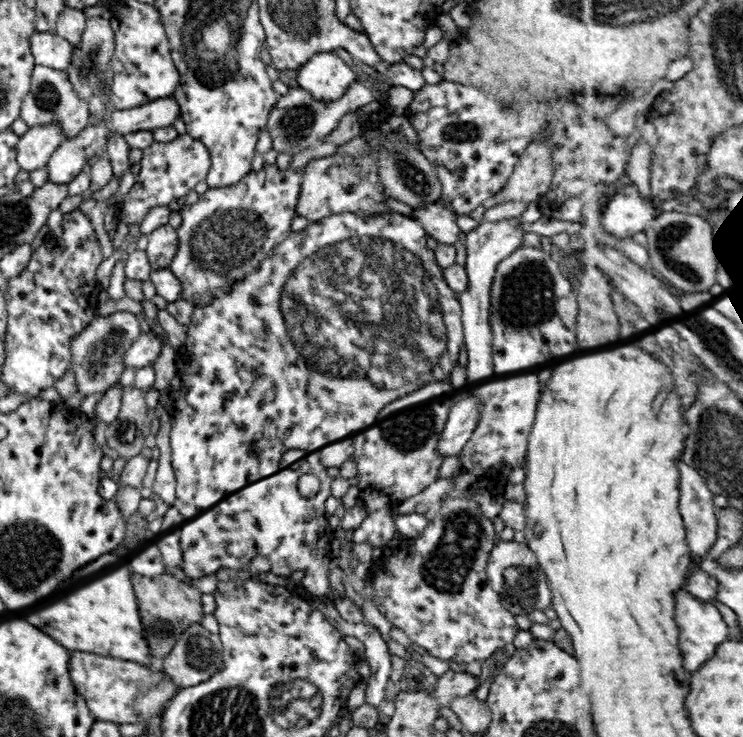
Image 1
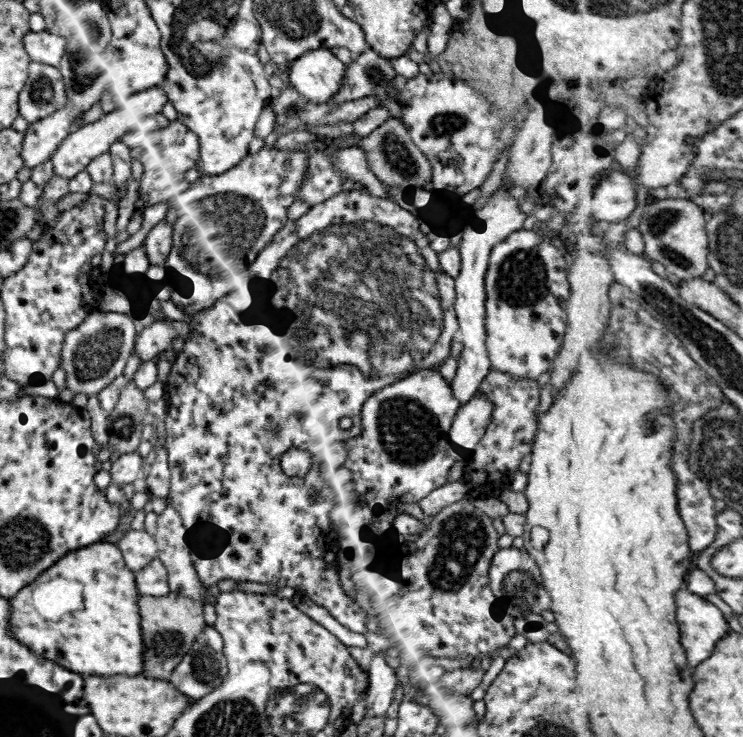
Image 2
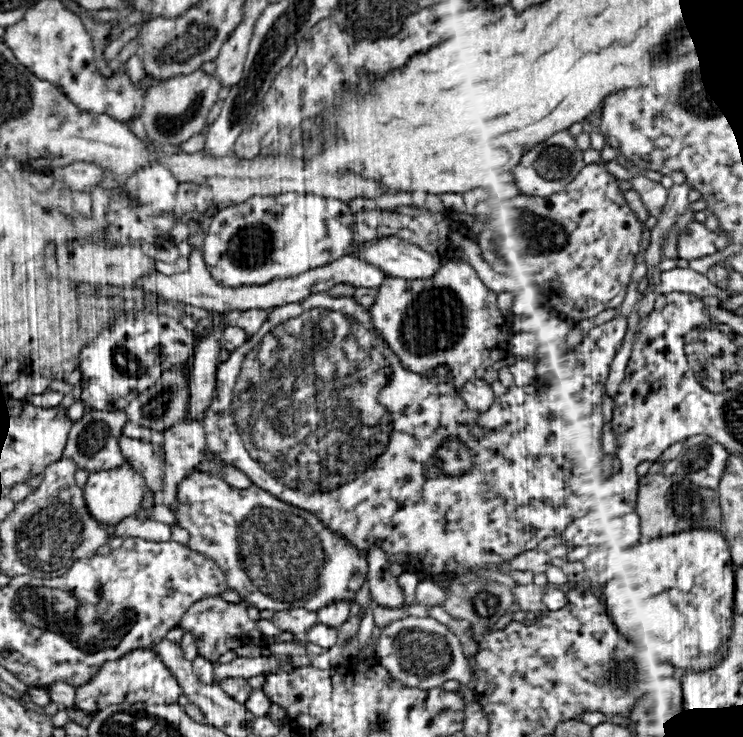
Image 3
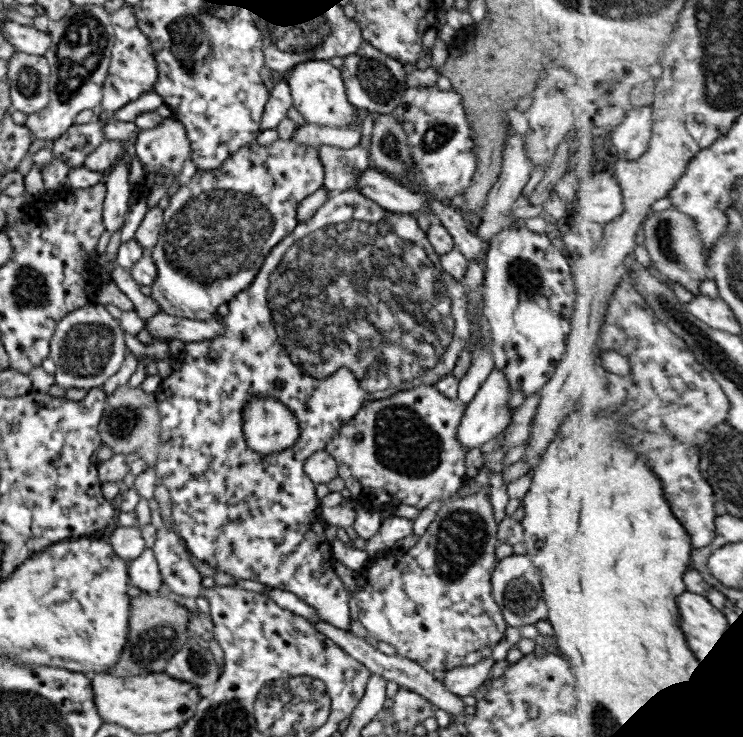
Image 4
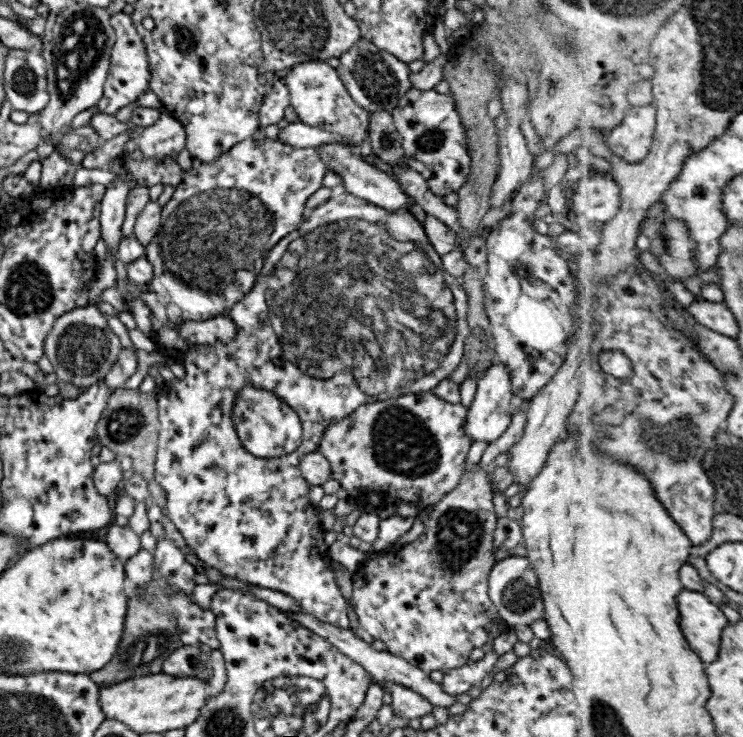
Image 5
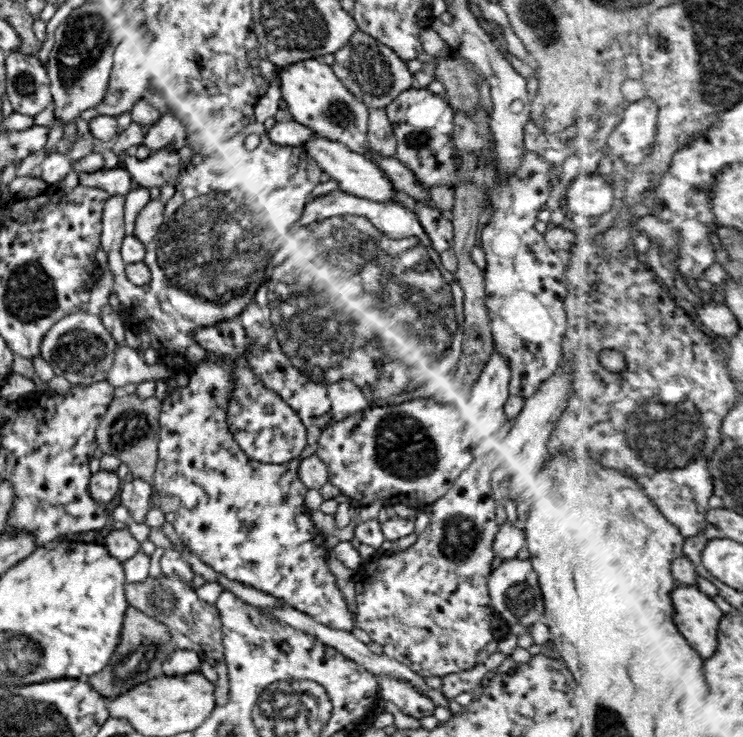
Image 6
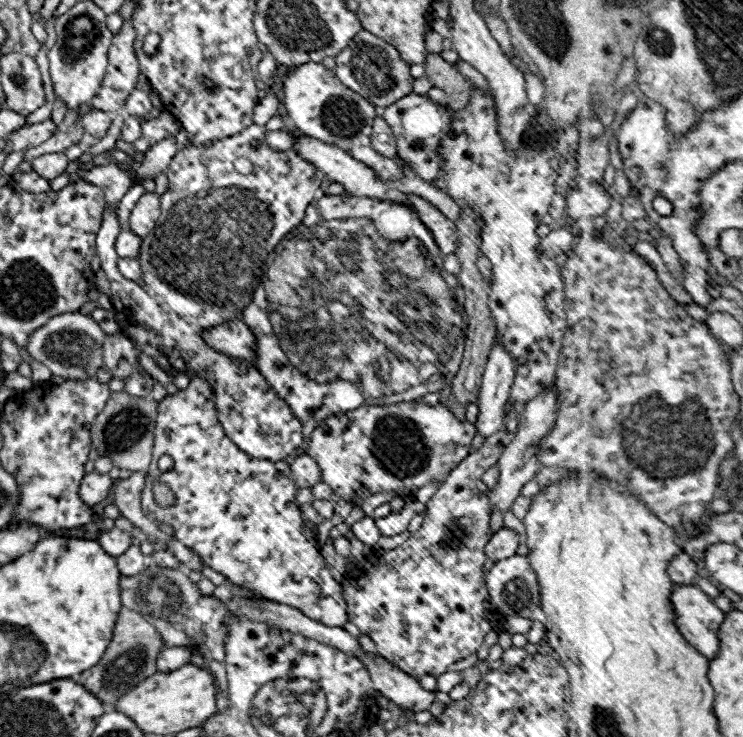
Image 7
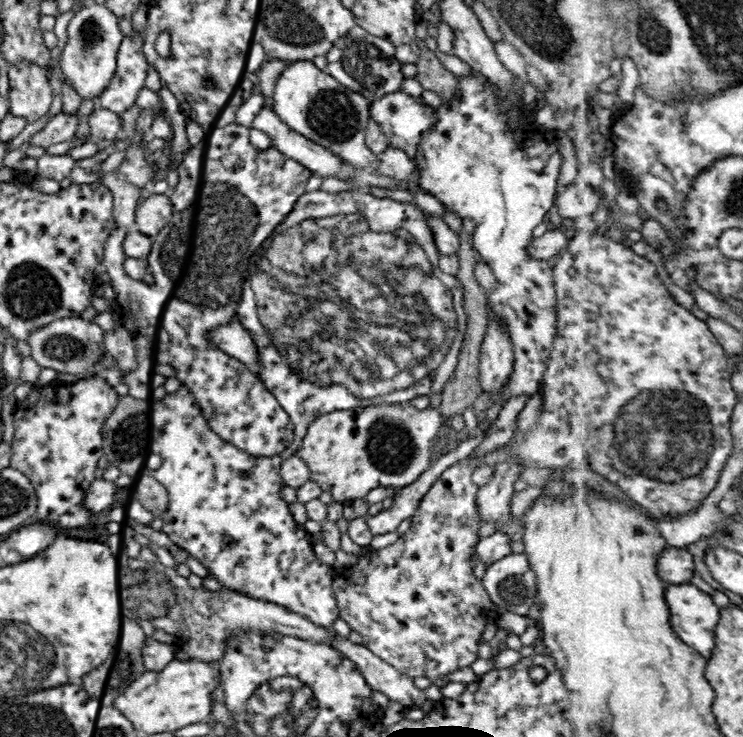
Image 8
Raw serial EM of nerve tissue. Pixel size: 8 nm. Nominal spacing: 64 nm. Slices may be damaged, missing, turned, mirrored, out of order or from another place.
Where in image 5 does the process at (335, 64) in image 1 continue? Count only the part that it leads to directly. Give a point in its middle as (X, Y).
(317, 93)

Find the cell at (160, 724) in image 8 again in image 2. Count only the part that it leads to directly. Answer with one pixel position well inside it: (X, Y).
(139, 708)

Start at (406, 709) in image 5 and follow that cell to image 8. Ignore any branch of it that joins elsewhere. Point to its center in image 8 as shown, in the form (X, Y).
(382, 679)

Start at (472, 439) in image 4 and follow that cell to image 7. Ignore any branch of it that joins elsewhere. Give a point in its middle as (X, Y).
(495, 392)

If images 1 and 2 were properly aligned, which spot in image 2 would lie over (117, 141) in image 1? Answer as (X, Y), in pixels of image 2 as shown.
(117, 140)

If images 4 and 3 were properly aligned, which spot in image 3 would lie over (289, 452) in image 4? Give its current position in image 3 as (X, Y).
(474, 434)

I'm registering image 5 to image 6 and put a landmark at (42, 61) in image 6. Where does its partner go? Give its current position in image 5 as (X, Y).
(39, 58)

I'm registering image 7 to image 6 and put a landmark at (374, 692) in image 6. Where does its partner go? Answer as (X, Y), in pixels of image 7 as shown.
(371, 689)

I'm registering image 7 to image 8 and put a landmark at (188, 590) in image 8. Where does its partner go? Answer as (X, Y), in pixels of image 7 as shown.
(196, 592)

